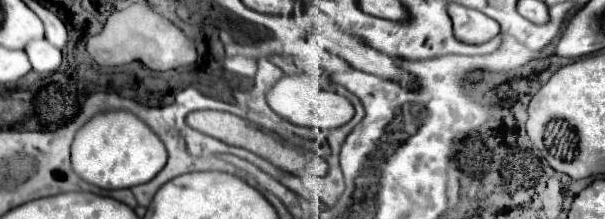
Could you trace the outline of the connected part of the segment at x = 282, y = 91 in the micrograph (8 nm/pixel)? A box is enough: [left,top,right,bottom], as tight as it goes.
[266,74,354,130]

